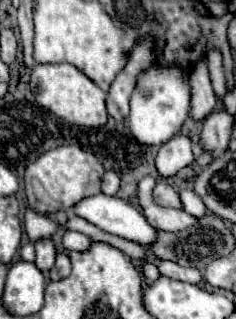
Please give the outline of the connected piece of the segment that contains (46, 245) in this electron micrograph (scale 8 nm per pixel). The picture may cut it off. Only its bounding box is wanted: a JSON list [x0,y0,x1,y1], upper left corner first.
[34,238,56,276]

